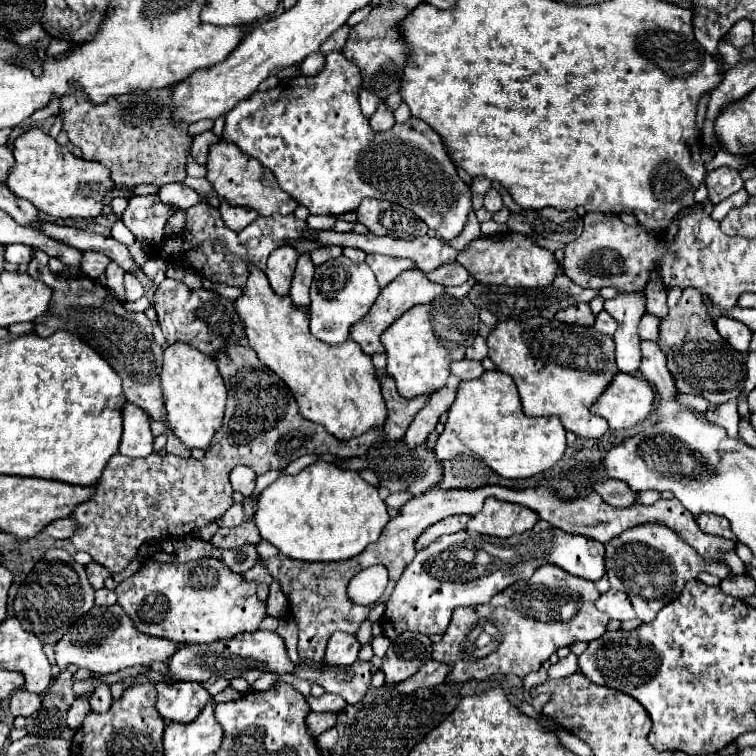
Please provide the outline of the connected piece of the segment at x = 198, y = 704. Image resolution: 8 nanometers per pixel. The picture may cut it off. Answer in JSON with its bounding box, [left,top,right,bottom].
[156,683,214,723]

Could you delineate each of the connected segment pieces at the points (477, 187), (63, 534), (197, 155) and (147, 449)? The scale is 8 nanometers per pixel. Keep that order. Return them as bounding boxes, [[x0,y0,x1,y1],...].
[[470,177,492,195],[44,519,72,539],[190,131,218,165],[120,403,152,457]]

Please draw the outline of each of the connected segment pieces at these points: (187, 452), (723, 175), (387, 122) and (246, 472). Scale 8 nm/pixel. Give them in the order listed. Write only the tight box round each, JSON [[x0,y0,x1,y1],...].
[[165,432,191,457],[706,167,744,205],[370,103,394,131],[230,465,256,497]]

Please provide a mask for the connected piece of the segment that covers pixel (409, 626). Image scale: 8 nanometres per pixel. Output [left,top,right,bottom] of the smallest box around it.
[380,521,604,641]

